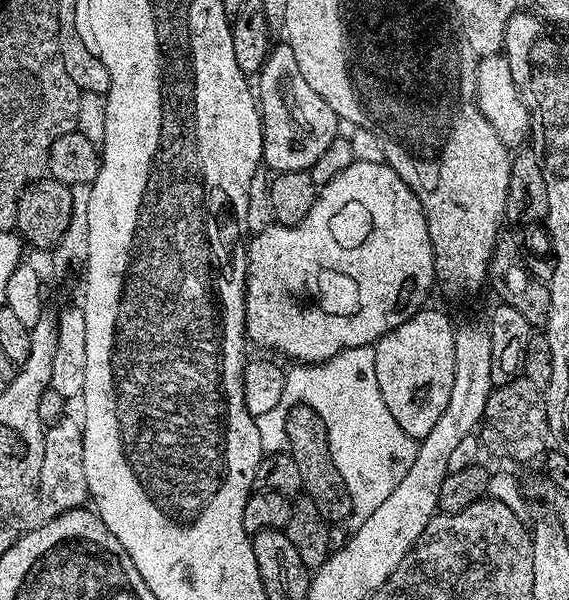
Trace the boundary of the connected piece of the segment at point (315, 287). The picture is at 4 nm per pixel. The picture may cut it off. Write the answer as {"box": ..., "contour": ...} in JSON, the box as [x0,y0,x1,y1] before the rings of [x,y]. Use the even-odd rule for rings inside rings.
{"box":[244,161,436,363],"contour":[[[353,161],[342,175],[334,175],[330,183],[319,186],[314,207],[297,225],[277,225],[268,223],[268,226],[248,245],[248,269],[244,279],[244,328],[249,342],[261,345],[264,349],[277,349],[285,353],[296,363],[315,363],[325,361],[338,355],[343,349],[353,349],[363,345],[375,346],[381,337],[385,337],[394,327],[406,323],[414,314],[419,313],[424,301],[436,281],[436,266],[432,253],[430,235],[426,227],[426,219],[414,191],[406,187],[406,183],[385,163]]]}

